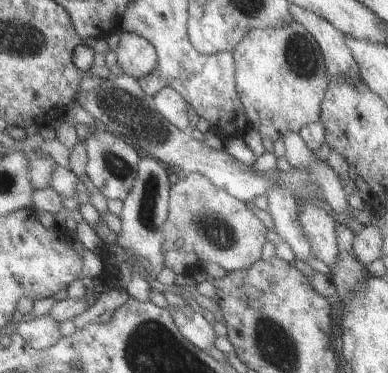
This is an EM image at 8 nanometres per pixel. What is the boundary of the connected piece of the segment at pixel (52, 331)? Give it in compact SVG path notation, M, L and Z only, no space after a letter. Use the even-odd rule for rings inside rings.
M37 316L31 321L20 321L16 324L16 334L31 349L43 349L57 342L58 324L47 316Z

